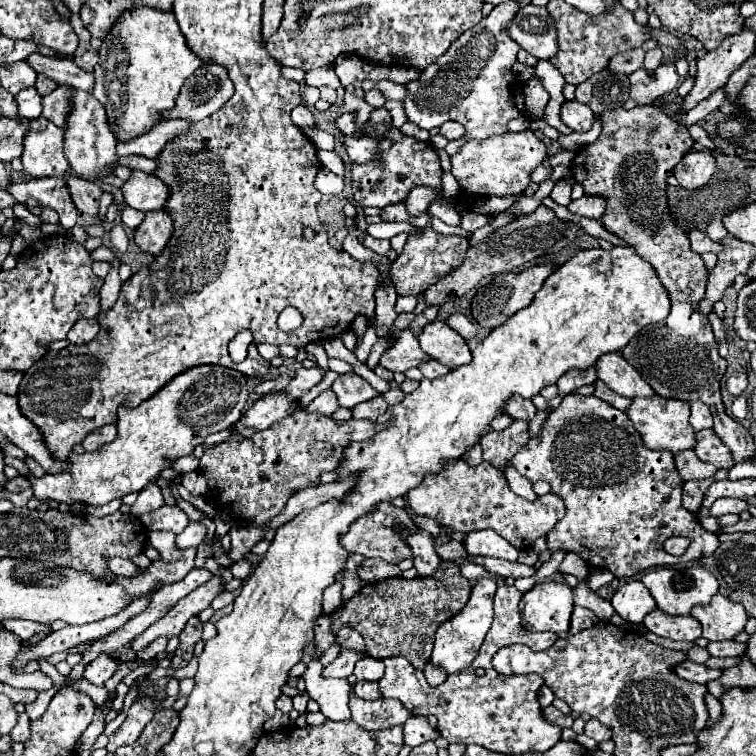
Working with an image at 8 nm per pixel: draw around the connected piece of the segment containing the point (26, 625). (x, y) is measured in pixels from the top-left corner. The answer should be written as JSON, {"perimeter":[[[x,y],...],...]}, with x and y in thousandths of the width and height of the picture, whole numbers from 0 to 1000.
{"perimeter":[[[7,819],[1,821],[1,827],[7,827],[9,832],[15,832],[17,837],[22,837],[30,848],[46,843],[46,840],[65,840],[67,829],[60,824],[49,824],[49,821],[30,821],[30,819]]]}

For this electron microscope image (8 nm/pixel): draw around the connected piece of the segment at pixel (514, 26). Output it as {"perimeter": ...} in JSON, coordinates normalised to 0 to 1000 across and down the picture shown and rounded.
{"perimeter":[[[694,7],[671,36],[673,46],[710,78],[729,78],[737,73],[737,38],[724,9]]]}

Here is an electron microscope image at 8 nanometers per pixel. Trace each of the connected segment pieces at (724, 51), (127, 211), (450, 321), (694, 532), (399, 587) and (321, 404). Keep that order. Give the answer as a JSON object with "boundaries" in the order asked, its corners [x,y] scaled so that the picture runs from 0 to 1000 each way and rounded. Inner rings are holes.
{"boundaries":[[[[983,38],[980,46],[959,52],[946,67],[938,67],[930,75],[925,75],[919,112],[911,120],[911,126],[903,128],[903,136],[893,152],[906,152],[930,131],[935,131],[943,120],[954,118],[962,110],[964,99],[996,73],[996,62],[999,46]]],[[[168,272],[165,276],[160,276],[160,290],[163,290],[163,298],[165,298],[165,300],[179,303],[190,288],[192,282],[175,274]]],[[[599,414],[589,425],[597,435],[602,435],[612,448],[626,448],[628,446],[628,430],[612,417],[612,414]]],[[[750,522],[742,536],[729,544],[716,578],[700,581],[676,612],[702,639],[724,636],[729,649],[742,655],[747,665],[747,684],[721,710],[726,726],[737,729],[745,724],[747,729],[761,729],[779,747],[806,753],[813,763],[840,763],[858,750],[909,745],[940,734],[951,724],[948,708],[935,705],[922,684],[901,668],[903,636],[896,628],[890,602],[885,597],[853,594],[848,575],[840,570],[832,552],[787,522]],[[890,708],[914,713],[914,721],[898,737],[885,734],[877,726],[877,718]]],[[[586,742],[570,763],[517,763],[501,771],[483,774],[462,795],[456,795],[443,811],[438,811],[438,837],[448,837],[451,829],[472,832],[485,856],[485,866],[499,872],[536,869],[546,882],[560,885],[573,861],[573,845],[578,829],[602,816],[618,798],[623,784],[620,769],[610,761],[604,745]]],[[[433,515],[433,517],[427,517],[422,525],[417,525],[417,528],[403,538],[403,544],[409,544],[409,546],[425,546],[425,549],[440,549],[440,544],[443,544],[446,538],[448,538],[448,536],[446,536],[443,520],[440,520],[438,515]]]]}

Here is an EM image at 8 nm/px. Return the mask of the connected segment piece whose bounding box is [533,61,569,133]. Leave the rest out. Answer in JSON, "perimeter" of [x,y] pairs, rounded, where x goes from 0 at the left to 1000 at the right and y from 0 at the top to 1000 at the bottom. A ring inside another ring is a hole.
{"perimeter":[[[713,81],[713,83],[708,86],[708,97],[705,97],[705,102],[713,104],[716,112],[724,118],[724,123],[729,126],[729,131],[726,131],[726,142],[721,144],[721,155],[718,155],[718,157],[724,160],[724,165],[734,168],[737,173],[750,176],[753,168],[747,168],[747,165],[742,163],[739,152],[742,139],[747,134],[745,127],[747,104],[745,104],[745,99],[742,99],[726,81]]]}

